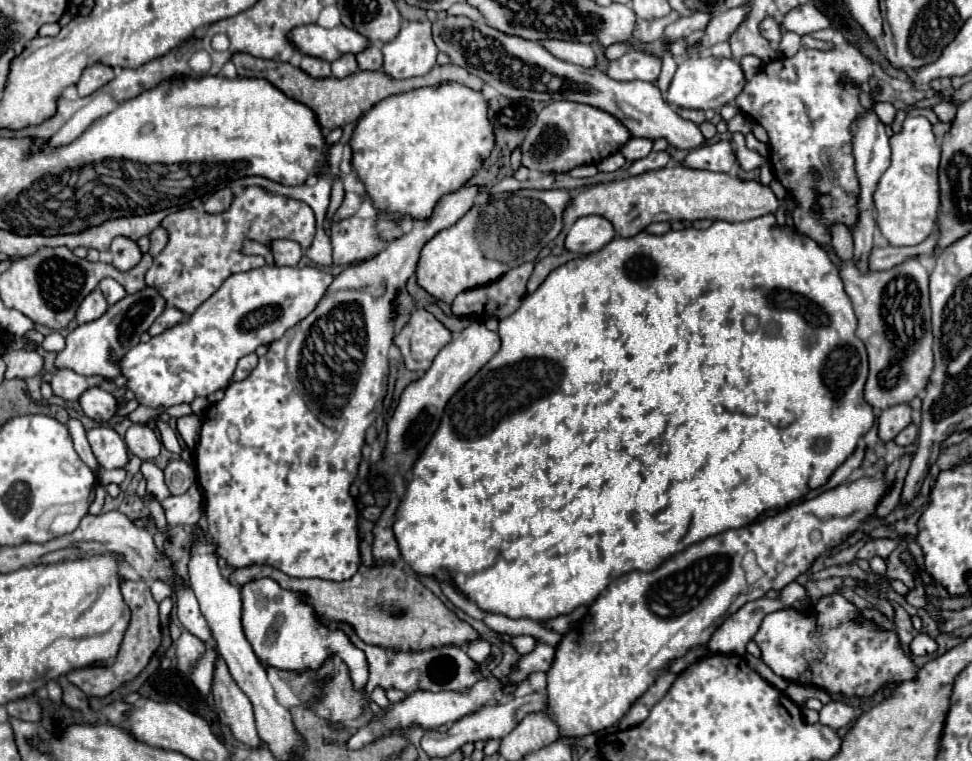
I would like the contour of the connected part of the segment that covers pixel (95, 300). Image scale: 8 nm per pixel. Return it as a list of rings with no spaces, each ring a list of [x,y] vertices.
[[[92,291],[80,305],[78,313],[76,313],[76,321],[82,325],[82,323],[88,323],[88,321],[94,321],[98,317],[102,317],[108,309],[108,301],[104,299],[104,295],[100,291]]]

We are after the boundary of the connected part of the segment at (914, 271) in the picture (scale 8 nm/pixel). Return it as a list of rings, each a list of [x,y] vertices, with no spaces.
[[[826,249],[832,261],[840,269],[844,289],[852,299],[858,329],[856,335],[864,341],[870,373],[864,385],[864,399],[878,409],[912,401],[920,391],[926,389],[932,367],[932,325],[930,325],[930,303],[928,303],[928,271],[918,259],[910,259],[888,271],[862,275],[850,261],[840,261],[834,251]]]

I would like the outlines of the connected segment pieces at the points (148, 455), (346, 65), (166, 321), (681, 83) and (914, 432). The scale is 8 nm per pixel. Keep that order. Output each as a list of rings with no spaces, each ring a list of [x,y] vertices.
[[[136,423],[132,425],[128,431],[126,431],[126,445],[128,449],[140,457],[140,459],[156,459],[160,455],[160,449],[162,449],[162,443],[156,439],[154,431],[142,423]]]
[[[346,53],[338,61],[332,63],[332,75],[334,77],[348,77],[356,71],[358,71],[358,63],[356,63],[356,57],[352,53]]]
[[[166,307],[164,313],[162,313],[162,315],[152,323],[152,327],[148,329],[148,335],[150,335],[150,337],[156,337],[158,333],[164,333],[166,329],[170,329],[170,327],[182,323],[182,321],[184,321],[184,313],[182,313],[182,311],[174,309],[174,307]]]
[[[690,55],[678,63],[678,71],[670,83],[666,101],[676,107],[718,111],[722,105],[732,103],[738,97],[738,93],[742,93],[744,85],[746,85],[746,77],[738,61],[724,59],[724,57],[712,57],[712,55]]]
[[[912,421],[906,429],[902,429],[898,435],[896,435],[896,443],[898,445],[910,445],[910,443],[914,443],[918,439],[918,425]]]

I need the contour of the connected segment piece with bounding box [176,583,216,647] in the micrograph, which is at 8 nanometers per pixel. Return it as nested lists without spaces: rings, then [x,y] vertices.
[[[184,583],[178,587],[178,603],[176,603],[176,613],[178,613],[178,619],[180,623],[194,635],[198,635],[206,645],[210,647],[216,647],[212,635],[210,635],[210,629],[206,625],[206,619],[202,617],[200,613],[200,607],[198,607],[198,601],[192,593],[192,589],[188,589]]]

